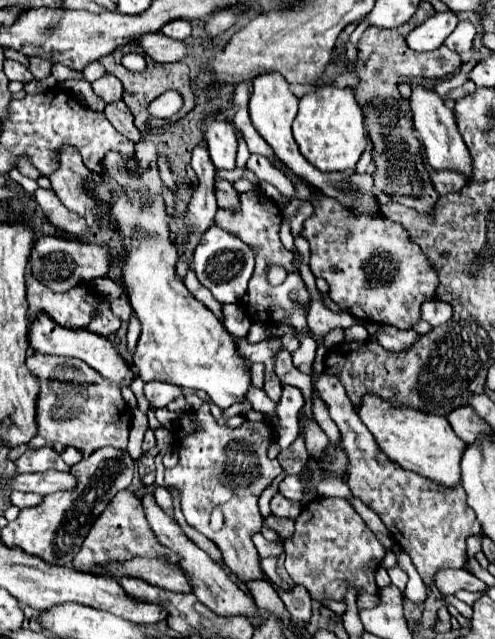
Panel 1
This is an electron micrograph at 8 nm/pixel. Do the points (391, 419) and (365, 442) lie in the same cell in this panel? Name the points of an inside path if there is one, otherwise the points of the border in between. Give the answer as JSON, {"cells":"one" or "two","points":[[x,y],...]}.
{"cells":"two","points":[[355,407],[360,420],[376,437],[378,446],[384,449],[388,458],[394,460],[402,468],[415,472]]}

